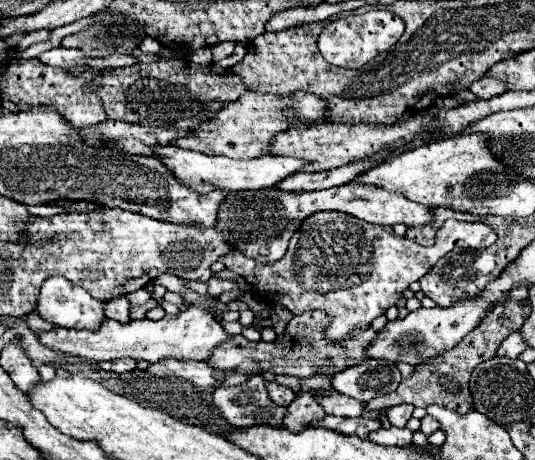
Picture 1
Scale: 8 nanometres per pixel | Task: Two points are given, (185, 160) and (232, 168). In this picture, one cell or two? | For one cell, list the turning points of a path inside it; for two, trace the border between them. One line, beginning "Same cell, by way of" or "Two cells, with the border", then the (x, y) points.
Same cell, by way of (208, 169)

